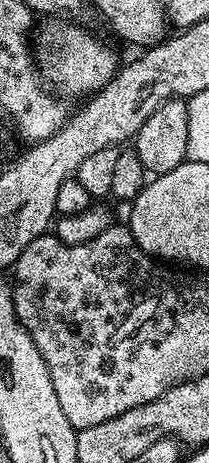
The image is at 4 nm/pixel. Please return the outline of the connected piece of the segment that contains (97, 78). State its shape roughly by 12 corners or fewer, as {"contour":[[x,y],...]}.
{"contour":[[37,29],[43,81],[66,98],[99,92],[120,67],[88,29]]}

